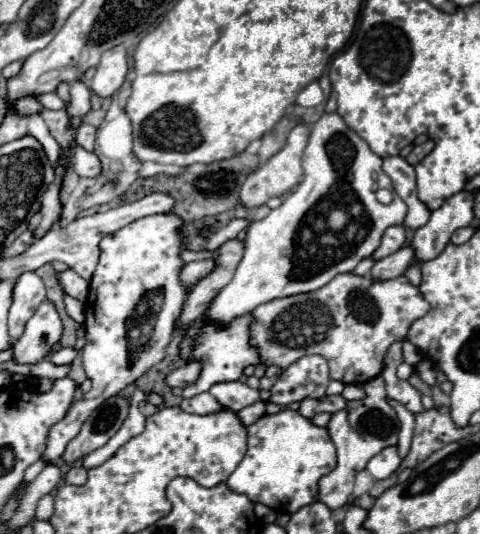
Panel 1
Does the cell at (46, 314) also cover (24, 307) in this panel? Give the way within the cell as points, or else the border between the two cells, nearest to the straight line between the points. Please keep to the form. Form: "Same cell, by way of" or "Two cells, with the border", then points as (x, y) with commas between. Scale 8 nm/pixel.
Two cells, with the border (14, 341), (21, 337), (27, 322), (46, 299)

